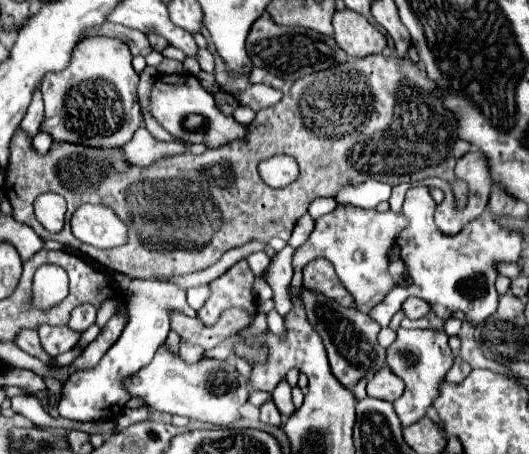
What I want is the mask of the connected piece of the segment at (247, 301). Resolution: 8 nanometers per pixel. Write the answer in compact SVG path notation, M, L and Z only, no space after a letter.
M246 260L236 262L228 272L224 272L220 278L216 278L210 288L212 294L208 302L200 308L200 320L206 326L212 326L218 322L220 314L228 308L242 308L250 314L250 318L258 312L258 302L252 292L254 274Z

